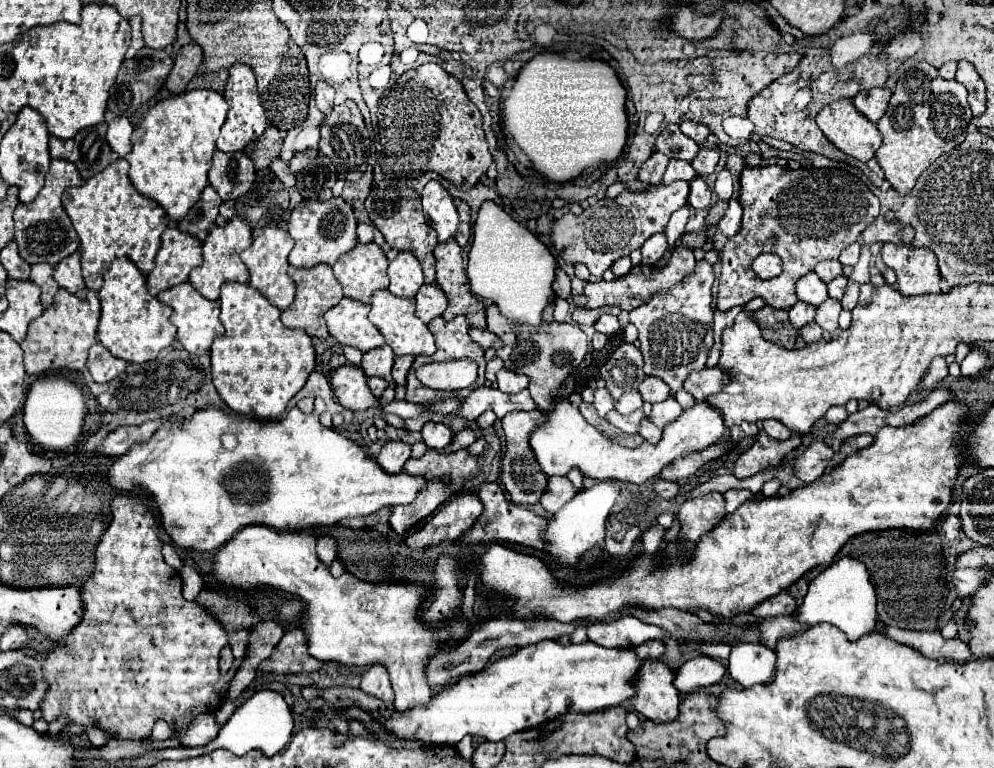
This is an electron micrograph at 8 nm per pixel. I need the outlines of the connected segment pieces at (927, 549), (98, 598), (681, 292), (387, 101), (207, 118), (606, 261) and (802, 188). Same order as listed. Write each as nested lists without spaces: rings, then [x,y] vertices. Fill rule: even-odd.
[[[885,529],[867,531],[851,537],[839,555],[853,557],[867,565],[871,583],[877,591],[877,611],[883,625],[895,625],[915,631],[933,631],[937,619],[947,611],[957,597],[951,585],[951,571],[955,571],[955,557],[967,549],[977,547],[967,535],[959,535],[949,541],[941,531],[907,531],[907,529]],[[949,551],[949,557],[945,555]],[[949,563],[949,579],[947,579]]]
[[[143,491],[117,493],[111,501],[111,511],[113,521],[95,549],[95,571],[79,589],[83,599],[83,619],[71,633],[57,641],[51,641],[33,627],[27,627],[27,635],[31,639],[51,643],[51,651],[39,653],[31,647],[23,649],[27,655],[31,653],[39,659],[39,665],[43,667],[47,691],[39,711],[47,723],[65,717],[73,725],[101,729],[115,741],[151,741],[155,719],[163,719],[171,729],[183,731],[197,715],[213,713],[221,707],[227,697],[229,683],[247,653],[249,629],[225,631],[213,613],[203,609],[197,601],[187,601],[183,597],[183,579],[161,555],[163,541],[159,539],[159,519],[151,499]],[[227,645],[233,649],[235,661],[227,673],[221,673],[221,649]]]
[[[699,261],[695,273],[687,277],[685,283],[667,293],[653,295],[645,305],[629,313],[631,323],[639,329],[639,349],[645,359],[645,375],[663,379],[673,393],[683,389],[683,383],[691,371],[705,369],[713,347],[713,279],[713,267],[707,261]]]
[[[427,63],[421,65],[419,69],[411,69],[403,73],[393,87],[383,91],[383,97],[379,99],[377,115],[379,115],[379,137],[383,145],[383,155],[379,165],[385,175],[397,179],[413,179],[413,175],[421,175],[423,171],[435,171],[443,179],[451,181],[457,189],[467,191],[479,181],[479,177],[493,163],[485,141],[479,109],[469,101],[461,81],[449,75],[447,71],[443,71],[441,65],[437,63]]]
[[[195,89],[159,101],[133,131],[133,151],[125,155],[131,165],[129,179],[141,195],[151,197],[167,211],[171,223],[183,219],[207,187],[207,171],[225,115],[227,103],[217,91]]]
[[[687,181],[655,185],[643,191],[623,191],[615,199],[601,199],[593,203],[581,215],[565,213],[561,219],[557,219],[551,233],[551,241],[555,245],[555,251],[567,263],[571,265],[583,263],[587,265],[591,275],[599,277],[617,259],[629,255],[633,249],[641,249],[651,235],[663,233],[671,213],[687,203],[687,195],[689,195]]]
[[[779,165],[763,167],[763,169],[743,169],[741,173],[741,195],[739,203],[743,207],[743,225],[741,231],[725,243],[721,249],[721,277],[719,277],[719,291],[717,291],[717,309],[729,311],[735,305],[745,305],[755,297],[763,297],[775,309],[791,309],[797,303],[795,283],[813,271],[819,261],[837,259],[841,251],[855,243],[863,229],[879,215],[879,199],[871,193],[871,189],[855,175],[843,169],[797,169],[787,171]],[[777,237],[773,243],[771,239]],[[761,253],[775,253],[783,261],[781,277],[763,281],[751,271],[751,263]]]

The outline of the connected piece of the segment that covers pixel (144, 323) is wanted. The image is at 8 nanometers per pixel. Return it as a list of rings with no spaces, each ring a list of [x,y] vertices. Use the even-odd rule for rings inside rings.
[[[115,259],[111,263],[105,283],[97,293],[101,299],[101,321],[97,339],[111,351],[111,355],[129,363],[145,363],[159,355],[161,349],[169,347],[175,339],[175,327],[169,323],[171,307],[157,301],[147,291],[145,275],[131,263],[131,259]]]

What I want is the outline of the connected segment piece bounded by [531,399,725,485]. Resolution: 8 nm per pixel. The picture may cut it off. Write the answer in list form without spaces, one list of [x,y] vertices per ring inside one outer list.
[[[557,399],[555,407],[547,413],[547,423],[531,433],[531,447],[535,451],[539,465],[549,477],[567,475],[571,467],[579,467],[583,475],[591,479],[617,479],[623,483],[641,485],[657,477],[661,469],[671,465],[675,459],[703,451],[709,445],[715,445],[723,437],[723,433],[725,433],[725,425],[721,411],[717,407],[711,407],[711,403],[703,401],[697,403],[691,411],[683,411],[679,419],[667,425],[663,429],[663,439],[657,445],[643,443],[637,449],[627,449],[609,441],[595,427],[591,427],[581,417],[579,409],[573,407],[567,399]]]

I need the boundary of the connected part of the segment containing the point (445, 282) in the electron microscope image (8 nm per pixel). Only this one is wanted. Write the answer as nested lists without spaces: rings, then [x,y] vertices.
[[[451,237],[449,241],[439,243],[435,247],[435,259],[437,259],[437,285],[445,291],[449,299],[449,307],[443,313],[443,319],[451,321],[457,315],[467,315],[471,327],[487,329],[485,305],[469,289],[469,279],[465,275],[461,247],[457,245],[457,241]]]

